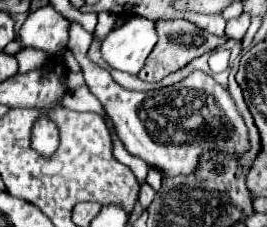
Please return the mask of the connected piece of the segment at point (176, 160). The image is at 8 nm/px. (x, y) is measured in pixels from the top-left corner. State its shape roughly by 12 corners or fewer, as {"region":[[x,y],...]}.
{"region":[[68,49],[132,155],[166,177],[194,173],[208,145],[242,153],[228,89],[196,71],[156,93],[128,91]]}

